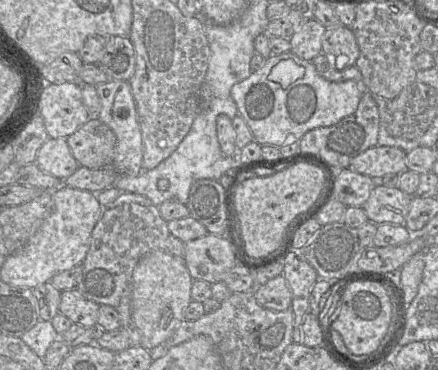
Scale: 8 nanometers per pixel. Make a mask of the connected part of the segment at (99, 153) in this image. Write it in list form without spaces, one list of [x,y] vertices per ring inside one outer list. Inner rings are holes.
[[[99,118],[90,119],[66,138],[73,157],[82,167],[112,166],[117,138]]]

